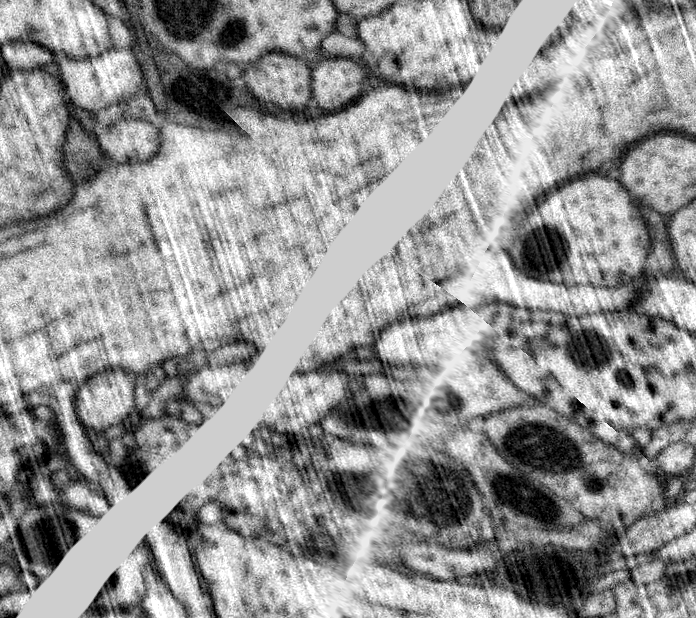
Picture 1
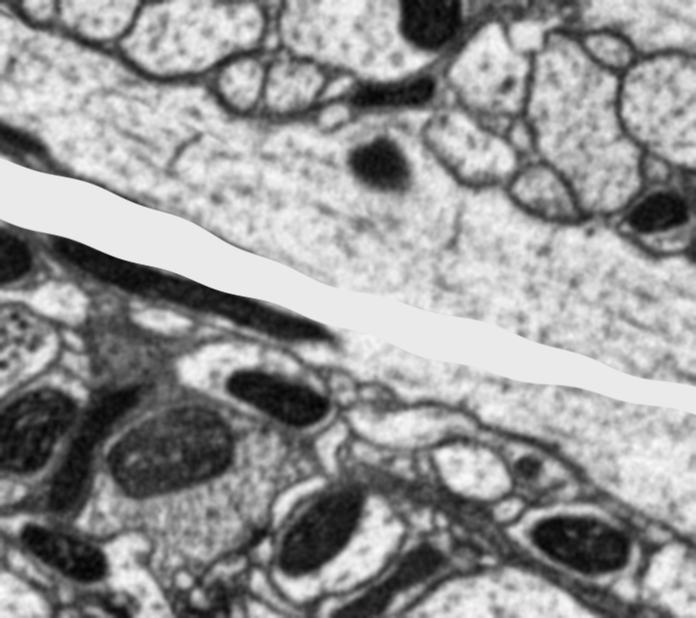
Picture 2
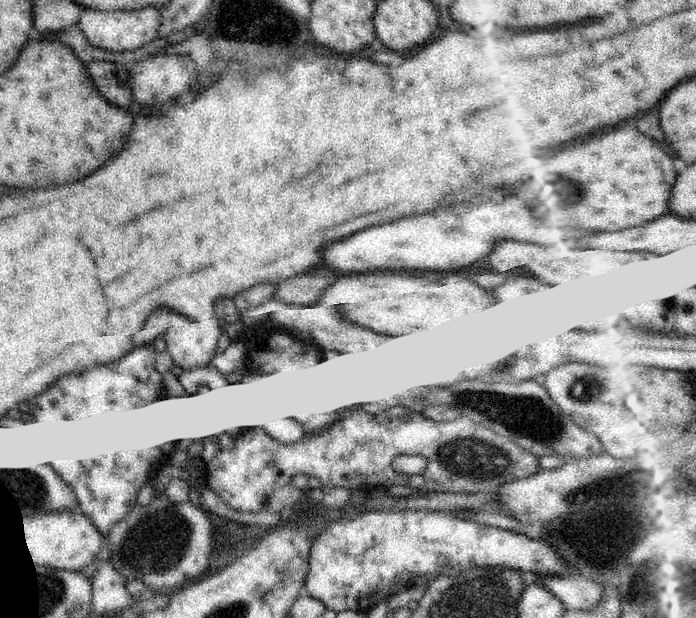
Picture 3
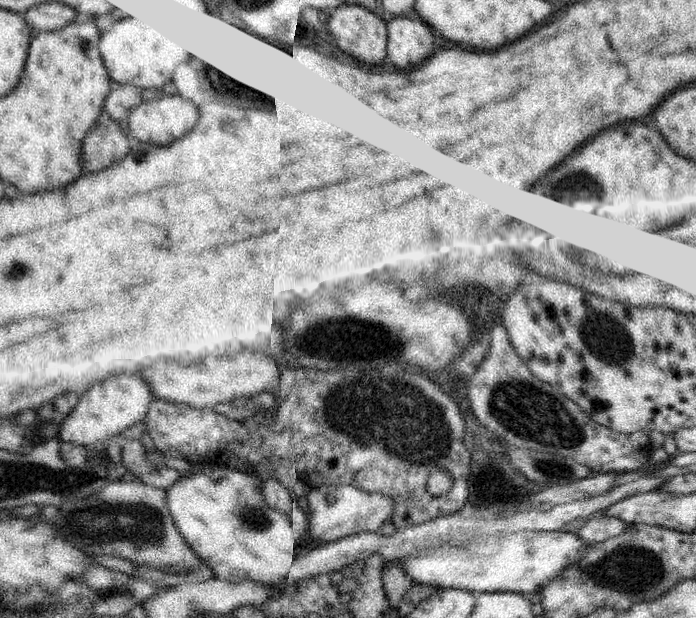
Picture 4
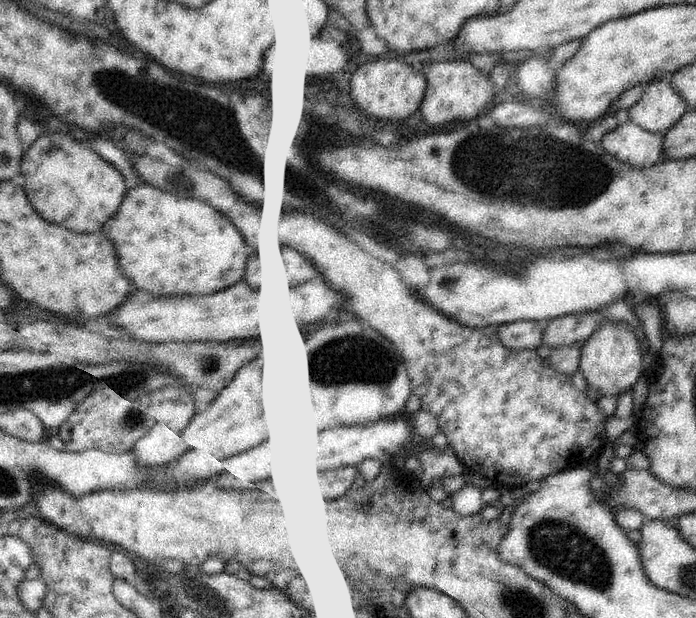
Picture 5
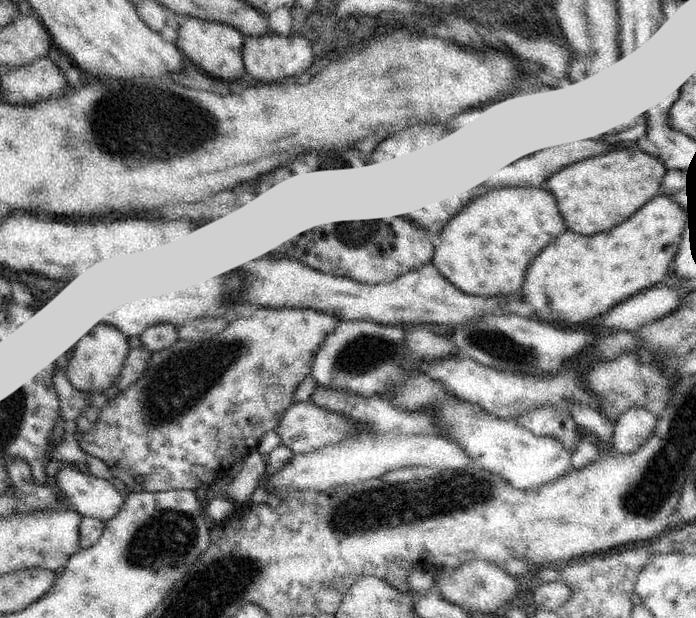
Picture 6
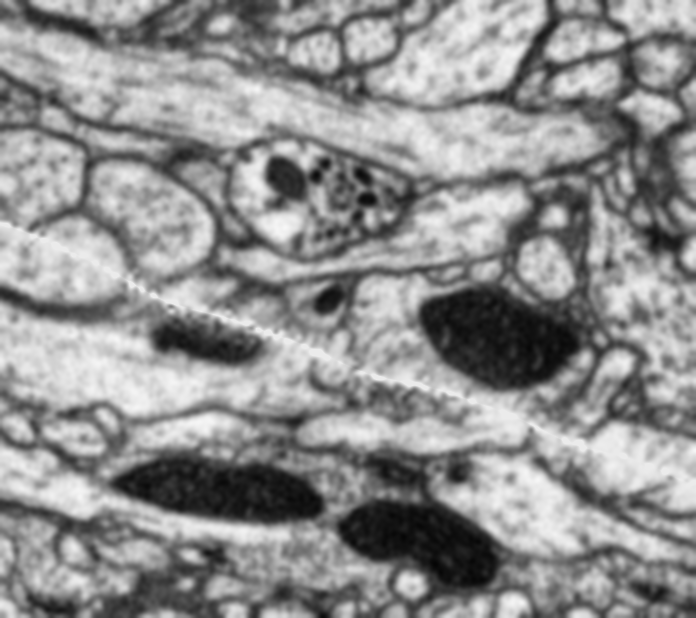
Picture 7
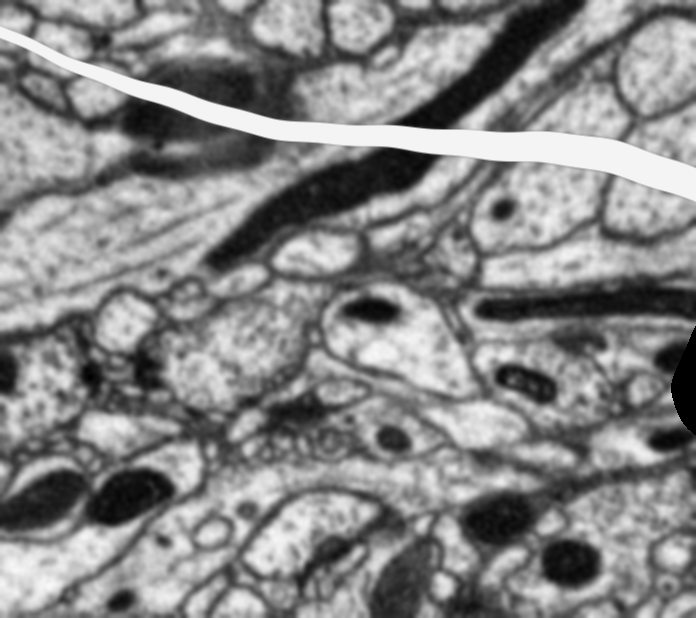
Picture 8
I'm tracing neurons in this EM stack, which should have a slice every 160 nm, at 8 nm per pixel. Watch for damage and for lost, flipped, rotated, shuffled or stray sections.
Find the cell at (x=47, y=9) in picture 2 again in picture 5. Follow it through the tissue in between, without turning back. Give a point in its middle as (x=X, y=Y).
(x=224, y=42)

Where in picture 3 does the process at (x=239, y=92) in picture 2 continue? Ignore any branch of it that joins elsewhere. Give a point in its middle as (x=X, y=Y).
(x=403, y=21)

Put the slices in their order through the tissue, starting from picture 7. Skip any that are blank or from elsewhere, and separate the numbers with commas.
7, 6, 5, 8, 3, 1, 4, 2

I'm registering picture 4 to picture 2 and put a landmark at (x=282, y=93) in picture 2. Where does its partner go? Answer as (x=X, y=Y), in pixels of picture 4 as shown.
(x=373, y=57)

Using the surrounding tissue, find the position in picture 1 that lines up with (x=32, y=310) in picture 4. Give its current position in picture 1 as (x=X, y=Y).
(x=13, y=329)

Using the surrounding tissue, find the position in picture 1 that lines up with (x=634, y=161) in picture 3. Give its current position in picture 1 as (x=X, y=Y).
(x=588, y=209)

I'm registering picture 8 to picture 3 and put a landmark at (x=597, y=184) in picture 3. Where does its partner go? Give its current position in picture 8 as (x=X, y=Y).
(x=554, y=194)

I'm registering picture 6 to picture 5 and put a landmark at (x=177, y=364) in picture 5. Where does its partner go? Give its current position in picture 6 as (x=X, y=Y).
(x=506, y=357)

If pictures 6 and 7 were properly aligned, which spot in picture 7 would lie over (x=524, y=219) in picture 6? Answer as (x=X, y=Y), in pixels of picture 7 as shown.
(x=99, y=191)

